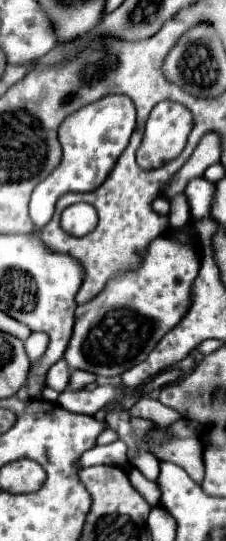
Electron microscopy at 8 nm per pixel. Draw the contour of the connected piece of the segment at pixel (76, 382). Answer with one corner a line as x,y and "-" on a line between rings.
73,370
71,380
69,380
69,388
71,388
71,390
81,390
83,386
95,382
95,378
97,378
97,376
91,374
91,372
85,372
85,370

